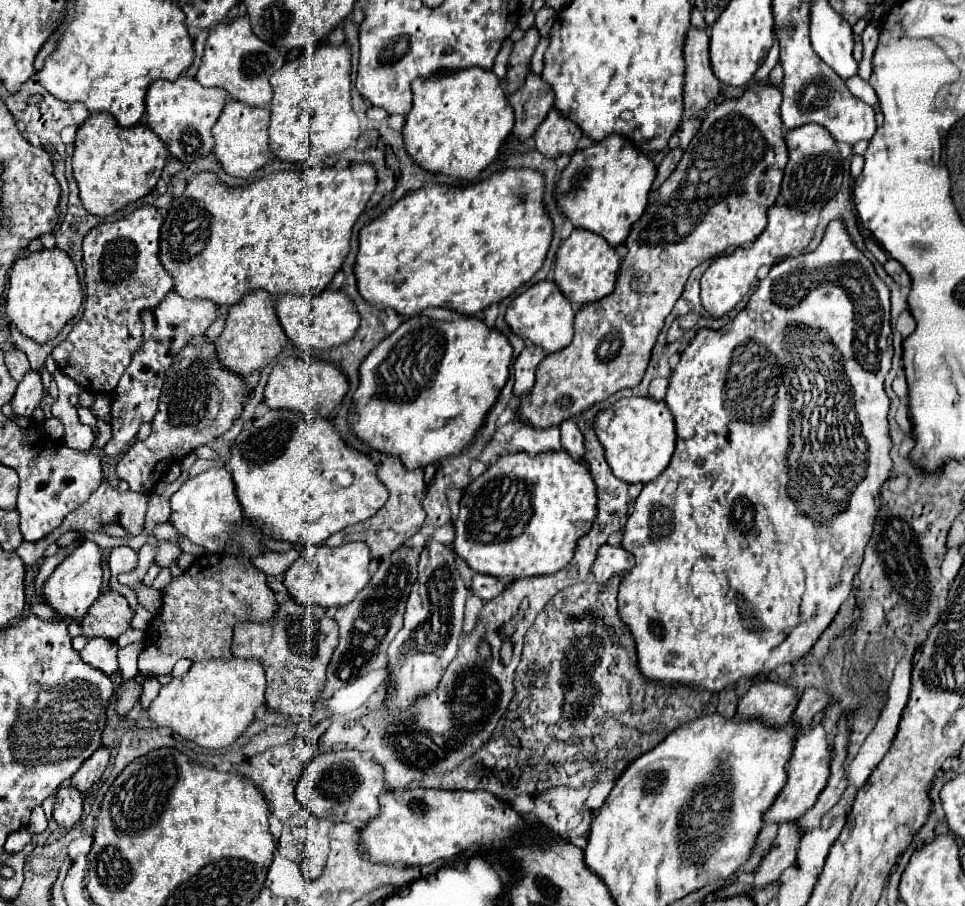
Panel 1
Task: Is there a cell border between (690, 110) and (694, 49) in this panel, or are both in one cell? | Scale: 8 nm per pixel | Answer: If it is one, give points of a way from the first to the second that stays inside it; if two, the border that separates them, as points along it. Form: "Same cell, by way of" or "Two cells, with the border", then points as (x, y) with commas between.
Same cell, by way of (699, 102), (693, 95)

